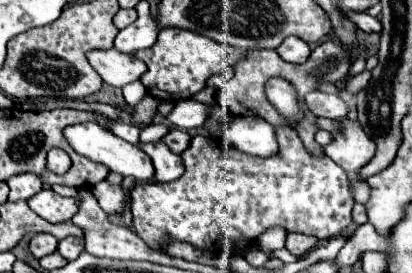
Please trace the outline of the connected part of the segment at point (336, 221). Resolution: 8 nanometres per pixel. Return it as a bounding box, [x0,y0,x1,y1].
[130,77,354,257]

